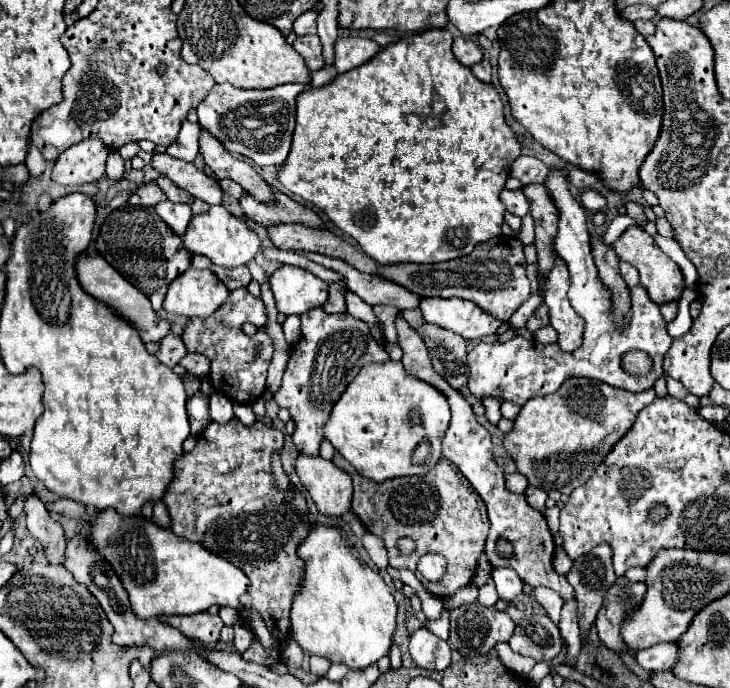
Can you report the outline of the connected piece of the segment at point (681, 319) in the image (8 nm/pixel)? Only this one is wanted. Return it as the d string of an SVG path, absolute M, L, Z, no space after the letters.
M687 288L687 290L685 290L685 296L679 300L679 314L677 314L677 318L667 324L667 332L669 332L673 338L683 336L685 332L689 332L691 322L693 322L691 314L689 314L689 304L693 302L693 298L697 298L697 292L695 292L693 288Z

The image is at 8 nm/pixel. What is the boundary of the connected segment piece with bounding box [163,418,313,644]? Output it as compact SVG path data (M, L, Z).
M241 420L221 426L211 422L201 434L197 446L177 460L177 476L169 484L163 498L167 512L171 516L171 532L179 538L199 542L209 552L237 564L245 576L251 580L249 594L243 596L241 604L255 604L275 642L285 642L291 636L291 604L293 596L299 592L305 574L305 562L297 556L297 548L311 530L311 516L305 496L297 488L279 490L275 488L271 474L271 456L283 450L283 432L271 428L257 420L251 426L243 426Z

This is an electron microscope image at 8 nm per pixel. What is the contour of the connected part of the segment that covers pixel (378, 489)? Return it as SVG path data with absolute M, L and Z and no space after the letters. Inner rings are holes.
M337 452L333 462L353 478L353 512L363 522L367 532L379 536L385 542L389 564L393 568L405 566L413 570L427 592L439 598L449 598L459 588L471 582L477 572L477 560L485 550L489 518L481 496L473 490L473 486L469 486L469 480L451 462L445 462L445 458L441 458L441 462L425 476L405 476L383 484L361 478L357 470L353 470L353 466L349 466L349 462L345 462L345 458L341 458L341 454ZM401 536L409 536L417 542L417 550L411 556L399 558L397 540ZM427 552L437 552L447 558L447 572L439 582L429 582L417 572L417 560Z

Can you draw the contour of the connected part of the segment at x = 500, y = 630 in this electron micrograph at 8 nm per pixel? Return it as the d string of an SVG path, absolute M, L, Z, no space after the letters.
M479 602L453 608L449 612L449 620L451 620L449 646L455 648L463 658L487 656L495 648L495 644L509 642L509 638L511 638L511 634L515 630L515 624L513 624L513 620L509 618L507 612L499 612L495 608L485 608Z

